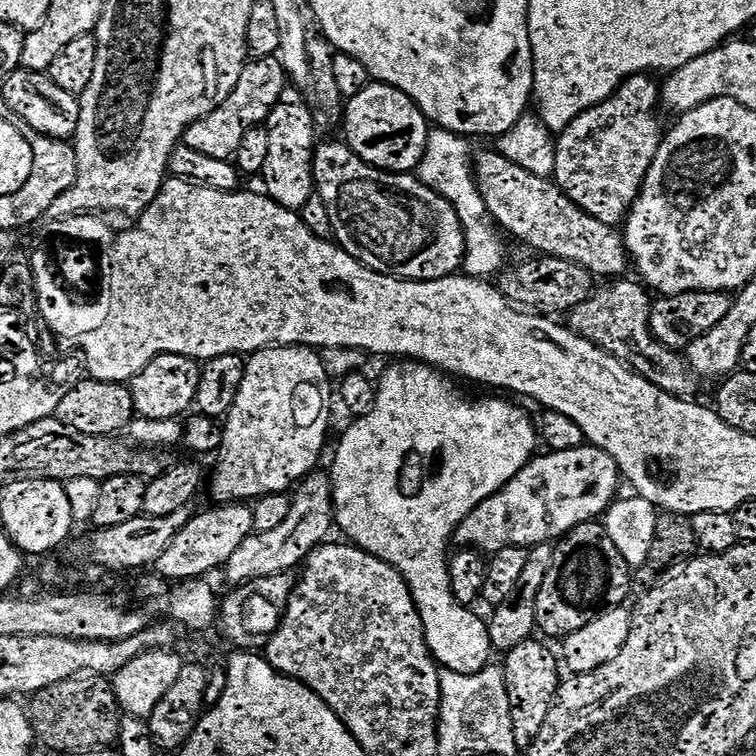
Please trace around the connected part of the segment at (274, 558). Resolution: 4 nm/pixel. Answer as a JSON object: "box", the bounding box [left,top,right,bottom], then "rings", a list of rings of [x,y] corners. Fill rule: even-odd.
{"box":[224,472,334,586],"rings":[[[315,472],[302,480],[293,495],[290,503],[290,510],[285,520],[279,524],[274,530],[268,532],[255,531],[248,536],[245,542],[231,555],[227,563],[224,565],[226,578],[230,582],[229,585],[239,586],[247,584],[252,580],[260,577],[283,575],[284,573],[293,571],[294,566],[299,567],[304,560],[307,559],[309,553],[313,549],[322,544],[329,536],[327,536],[334,528],[334,505],[332,502],[332,486],[331,479],[322,472]]]}

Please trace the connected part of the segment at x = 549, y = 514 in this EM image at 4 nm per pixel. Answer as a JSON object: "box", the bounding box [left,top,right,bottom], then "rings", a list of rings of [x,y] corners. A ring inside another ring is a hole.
{"box":[474,446,622,552],"rings":[[[581,446],[561,452],[549,451],[546,456],[537,455],[528,461],[519,474],[504,488],[499,488],[490,498],[483,500],[480,520],[476,522],[474,534],[480,536],[488,546],[494,544],[496,552],[504,547],[520,547],[531,550],[538,544],[559,541],[578,526],[593,523],[603,517],[609,506],[617,499],[616,487],[622,484],[619,468],[614,458],[601,448]]]}

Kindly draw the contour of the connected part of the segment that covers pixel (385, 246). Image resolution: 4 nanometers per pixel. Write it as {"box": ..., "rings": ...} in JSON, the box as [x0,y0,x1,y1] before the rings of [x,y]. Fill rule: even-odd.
{"box":[312,143,464,280],"rings":[[[317,143],[312,154],[312,182],[314,192],[315,195],[322,198],[326,210],[330,214],[332,236],[334,237],[335,243],[339,244],[344,251],[351,254],[359,264],[364,264],[370,270],[374,270],[383,276],[396,276],[399,280],[441,280],[447,276],[457,275],[457,273],[461,271],[464,263],[464,231],[462,230],[462,224],[451,202],[439,196],[433,188],[428,188],[415,175],[407,172],[383,172],[382,169],[370,166],[362,158],[358,158],[353,154],[352,149],[348,147],[347,143],[339,143],[340,144]]]}

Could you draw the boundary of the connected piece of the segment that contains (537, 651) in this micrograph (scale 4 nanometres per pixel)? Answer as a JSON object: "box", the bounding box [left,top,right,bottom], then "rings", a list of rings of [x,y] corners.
{"box":[502,638,562,750],"rings":[[[533,638],[514,646],[514,650],[510,650],[502,661],[506,694],[510,698],[510,722],[514,726],[514,742],[520,750],[527,750],[534,738],[538,738],[542,725],[546,723],[546,714],[550,714],[550,706],[556,700],[556,692],[562,683],[557,653],[555,656],[546,645],[539,644],[538,640]]]}

